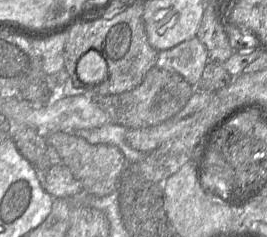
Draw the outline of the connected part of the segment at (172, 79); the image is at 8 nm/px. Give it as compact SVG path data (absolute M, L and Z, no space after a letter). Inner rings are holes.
M154 66L133 90L89 98L107 113L108 121L128 129L137 129L158 125L177 114L194 94L194 89L180 74Z

